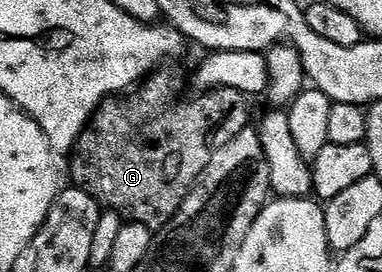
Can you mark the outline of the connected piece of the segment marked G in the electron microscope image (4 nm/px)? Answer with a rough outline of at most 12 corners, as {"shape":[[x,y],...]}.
{"shape":[[176,71],[107,98],[69,159],[77,189],[163,230],[251,125]]}

